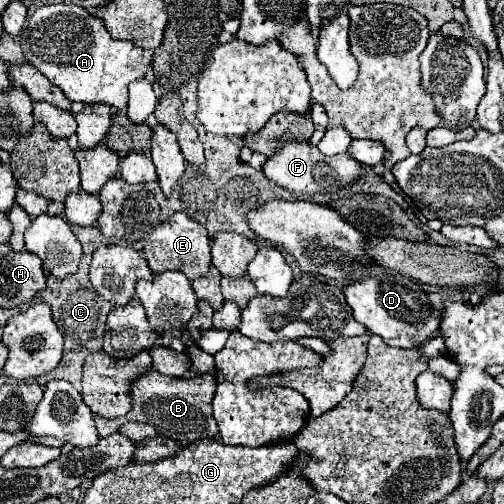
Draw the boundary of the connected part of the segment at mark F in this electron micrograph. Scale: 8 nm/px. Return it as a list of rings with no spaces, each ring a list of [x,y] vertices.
[[[298,140],[284,142],[282,148],[278,148],[276,154],[266,158],[266,162],[264,162],[264,174],[272,182],[276,182],[278,186],[282,186],[294,194],[338,192],[342,188],[348,188],[352,182],[356,182],[360,172],[362,172],[362,164],[356,162],[352,156],[348,156],[348,154],[324,156],[310,142],[298,142]]]

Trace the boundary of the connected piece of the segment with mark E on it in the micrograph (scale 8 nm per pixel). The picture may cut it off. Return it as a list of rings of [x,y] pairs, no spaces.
[[[184,212],[172,214],[166,222],[160,222],[148,236],[144,244],[144,254],[148,260],[148,266],[158,274],[162,270],[180,270],[190,280],[200,278],[208,272],[212,260],[210,260],[210,238],[202,224],[186,216]]]

